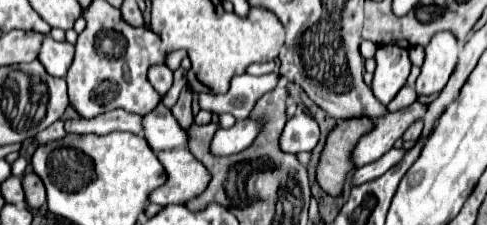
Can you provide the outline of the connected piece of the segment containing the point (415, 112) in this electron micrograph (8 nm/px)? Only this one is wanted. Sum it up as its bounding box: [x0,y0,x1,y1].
[353,102,427,166]

